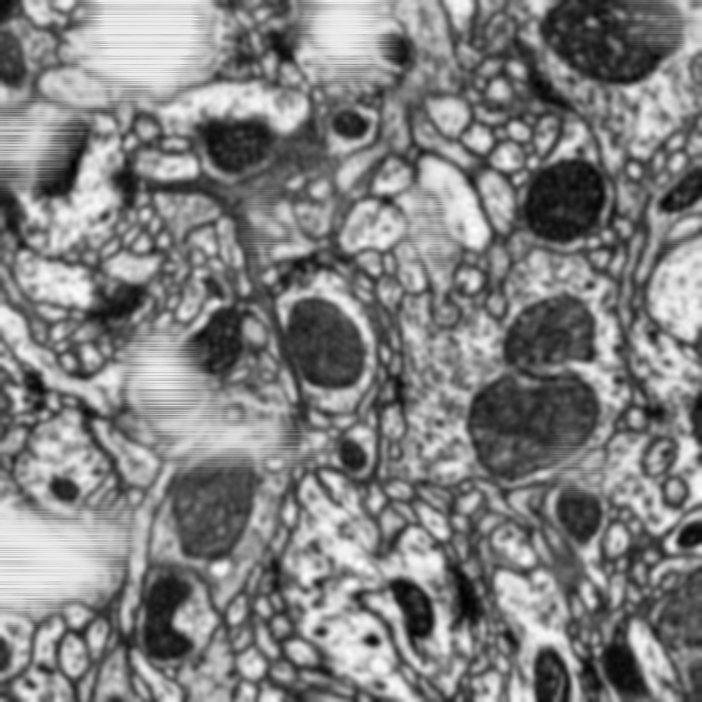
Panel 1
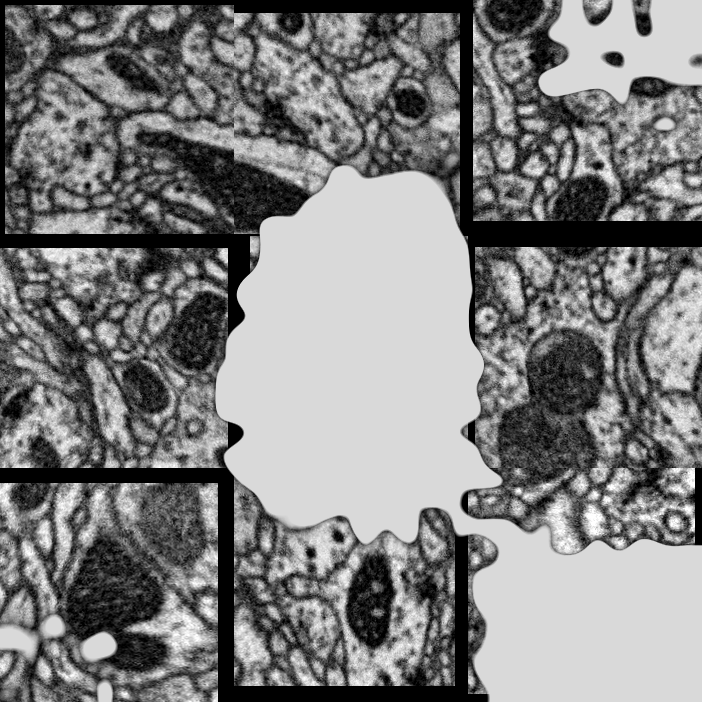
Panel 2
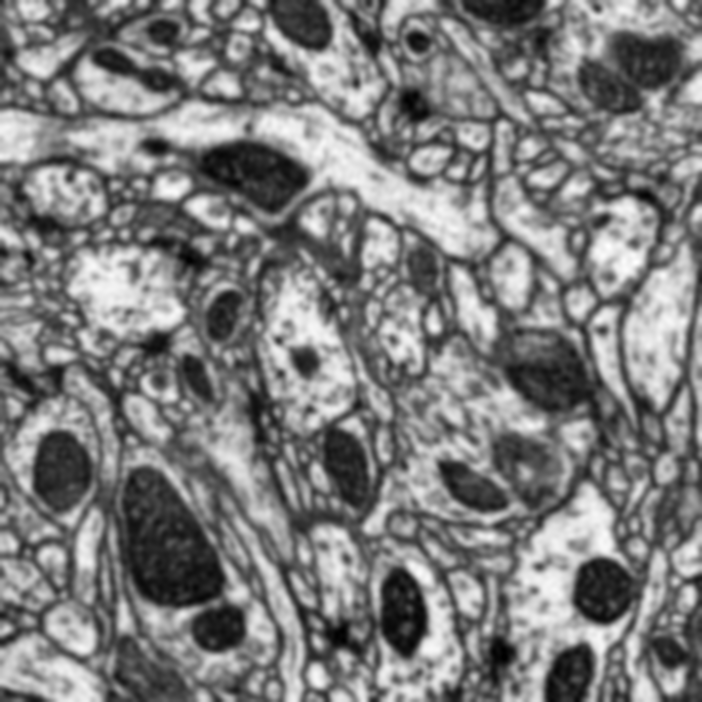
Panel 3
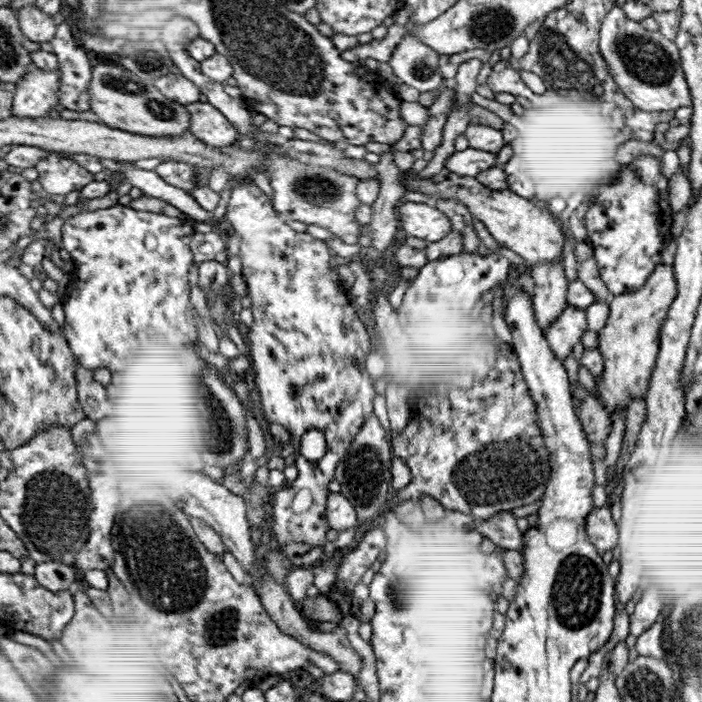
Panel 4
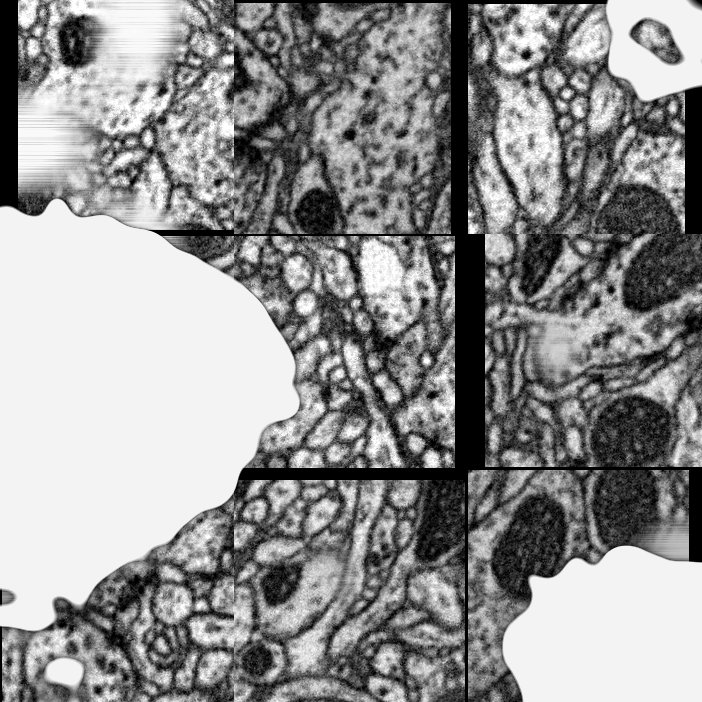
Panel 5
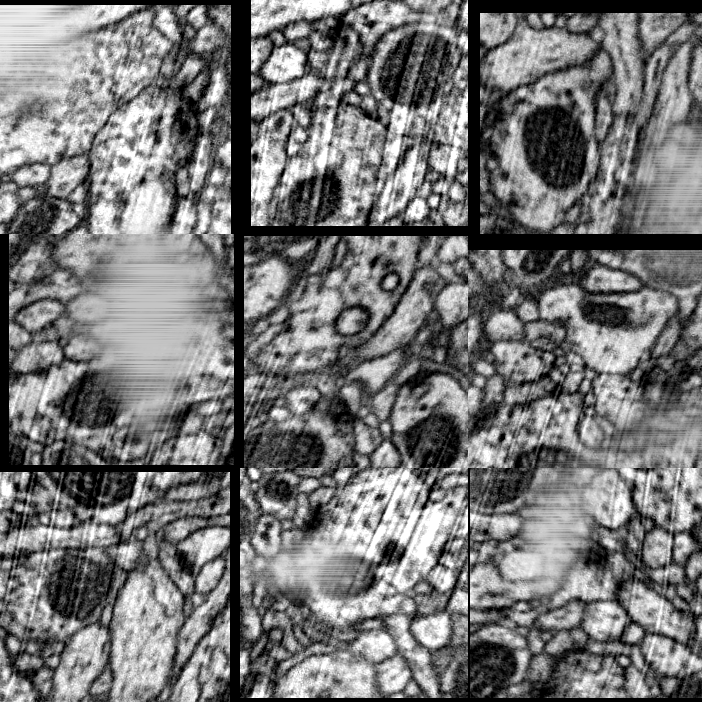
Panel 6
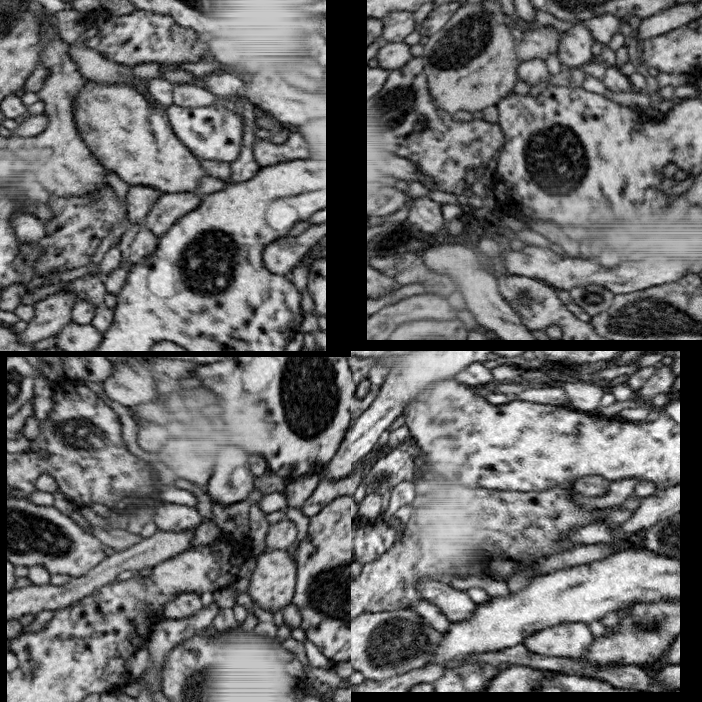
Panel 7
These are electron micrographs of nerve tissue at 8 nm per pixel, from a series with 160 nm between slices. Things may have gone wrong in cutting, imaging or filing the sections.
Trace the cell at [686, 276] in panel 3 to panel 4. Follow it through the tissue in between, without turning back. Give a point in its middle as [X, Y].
[630, 343]

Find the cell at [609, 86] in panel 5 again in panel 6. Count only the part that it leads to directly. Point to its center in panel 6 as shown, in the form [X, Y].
[87, 653]

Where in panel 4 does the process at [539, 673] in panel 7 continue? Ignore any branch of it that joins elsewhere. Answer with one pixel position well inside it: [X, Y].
[20, 599]

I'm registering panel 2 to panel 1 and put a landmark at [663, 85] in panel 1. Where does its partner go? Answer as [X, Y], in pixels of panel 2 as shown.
[680, 102]

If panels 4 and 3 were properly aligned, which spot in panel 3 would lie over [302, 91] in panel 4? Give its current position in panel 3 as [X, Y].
[323, 49]

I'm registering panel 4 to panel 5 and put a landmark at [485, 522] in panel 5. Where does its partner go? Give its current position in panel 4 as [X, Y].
[209, 534]

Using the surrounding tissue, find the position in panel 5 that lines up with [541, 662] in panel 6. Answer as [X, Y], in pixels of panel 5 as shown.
[502, 284]

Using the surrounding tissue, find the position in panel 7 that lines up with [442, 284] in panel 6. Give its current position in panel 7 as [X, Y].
[58, 329]

